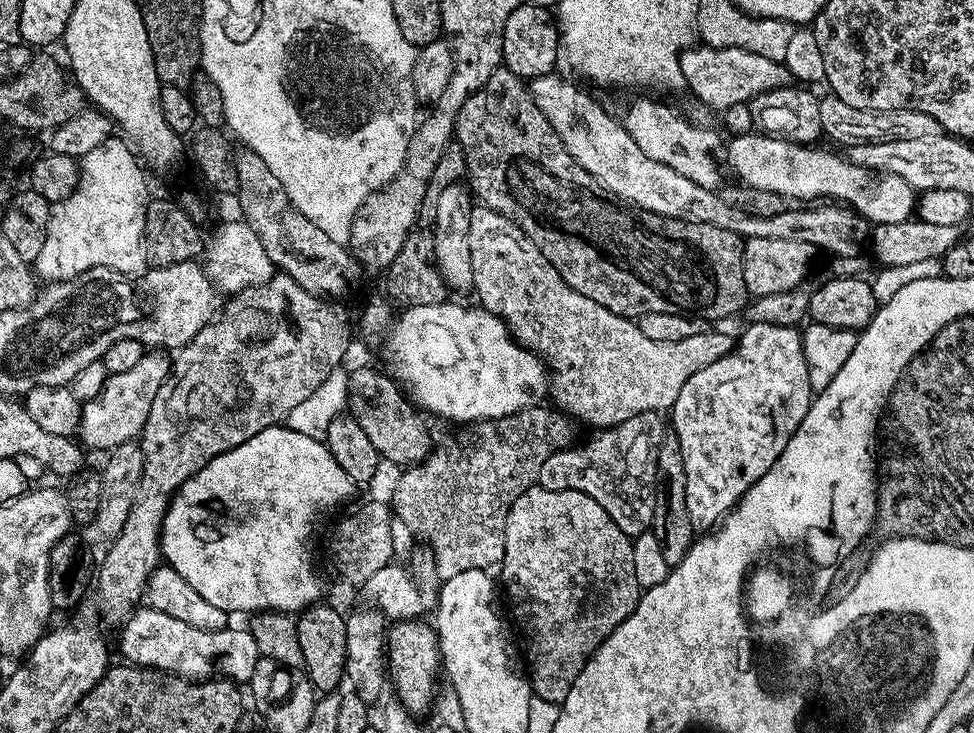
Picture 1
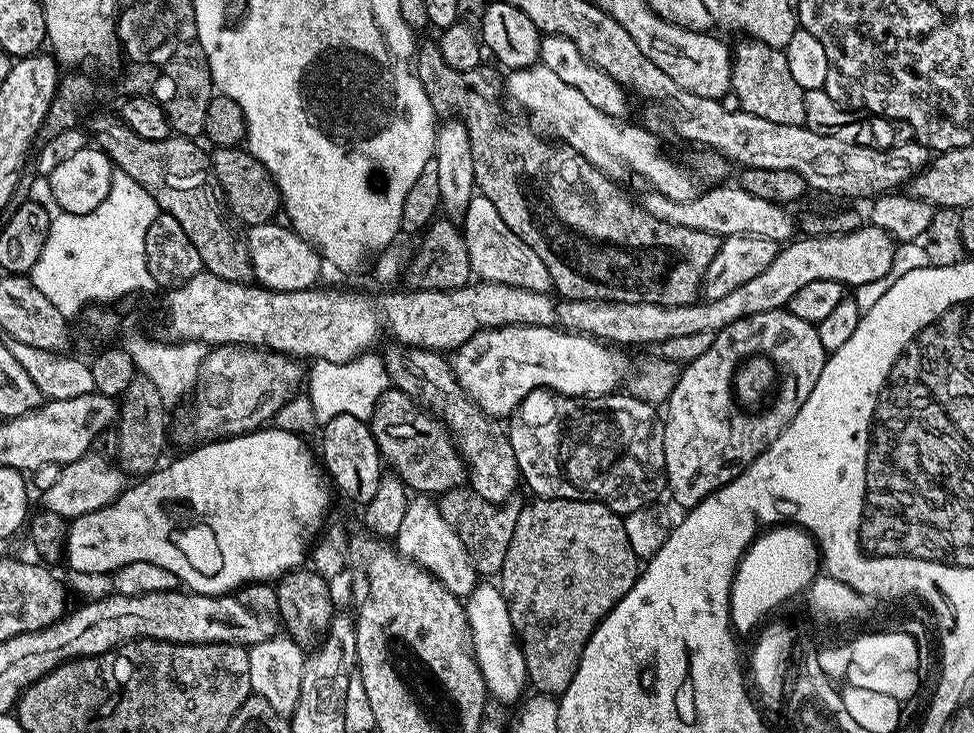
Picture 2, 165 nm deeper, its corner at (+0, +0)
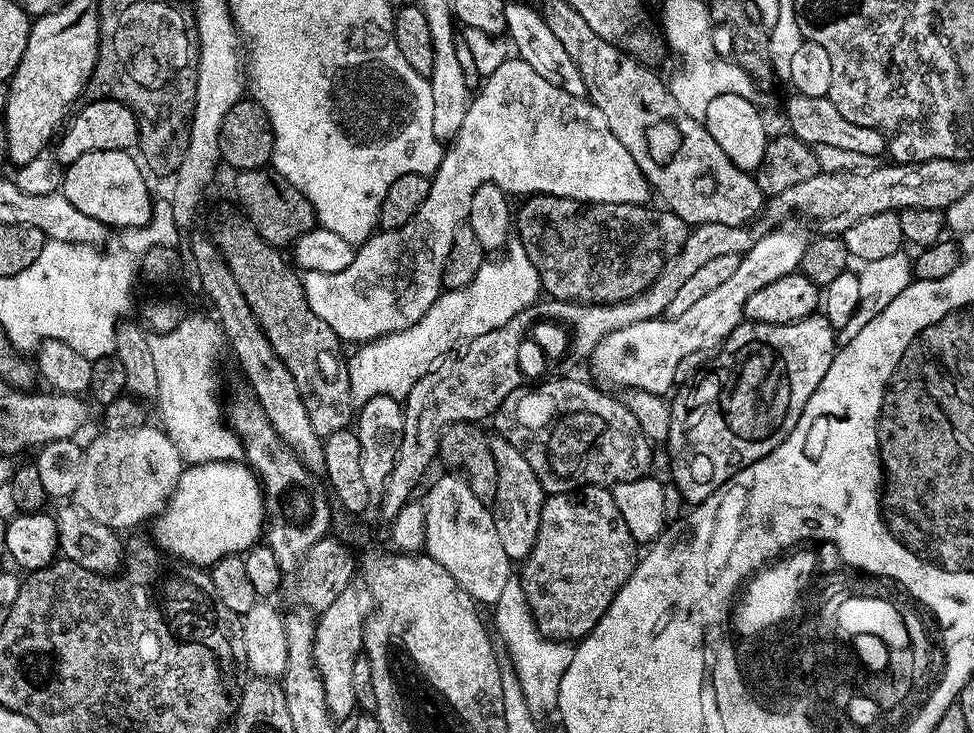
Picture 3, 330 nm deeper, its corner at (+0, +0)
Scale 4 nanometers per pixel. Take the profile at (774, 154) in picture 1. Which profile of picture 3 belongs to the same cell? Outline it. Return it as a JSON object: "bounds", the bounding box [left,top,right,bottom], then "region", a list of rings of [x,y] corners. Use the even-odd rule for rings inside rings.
{"bounds":[303,58,650,342],"region":[[[509,58],[506,62],[502,62],[502,66],[498,66],[498,70],[494,70],[494,74],[487,76],[475,95],[469,99],[466,118],[462,118],[462,127],[459,128],[455,138],[445,147],[442,162],[430,179],[432,181],[430,194],[426,194],[426,202],[422,202],[422,206],[418,206],[418,210],[414,214],[414,218],[410,218],[410,222],[406,222],[401,228],[380,230],[369,236],[363,244],[355,249],[351,262],[334,274],[326,274],[325,272],[303,273],[306,302],[310,306],[310,310],[314,314],[318,314],[318,318],[322,318],[322,322],[326,322],[326,326],[330,326],[330,330],[334,330],[334,334],[339,336],[341,341],[367,342],[377,340],[379,336],[388,336],[392,332],[414,328],[427,317],[430,306],[440,297],[442,291],[440,279],[444,273],[444,263],[452,245],[452,235],[455,234],[458,225],[467,221],[470,198],[474,194],[474,190],[478,190],[478,186],[493,184],[512,198],[515,198],[515,196],[527,198],[539,194],[542,196],[561,196],[567,200],[580,200],[583,204],[647,205],[649,203],[648,196],[650,197],[648,181],[645,180],[642,170],[638,170],[634,158],[630,158],[630,150],[626,150],[626,146],[622,146],[622,142],[618,142],[618,138],[614,138],[610,126],[606,126],[606,118],[602,118],[602,110],[598,110],[598,106],[594,106],[591,100],[583,96],[566,94],[566,90],[562,90],[556,84],[546,82],[546,78],[542,78],[542,74],[530,70],[530,66],[526,66],[526,62],[519,58]]]}

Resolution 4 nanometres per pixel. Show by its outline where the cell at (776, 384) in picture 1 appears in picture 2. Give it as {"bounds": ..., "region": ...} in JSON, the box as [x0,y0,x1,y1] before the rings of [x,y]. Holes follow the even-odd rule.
{"bounds":[662,310,826,510],"region":[[[781,310],[766,314],[754,314],[750,318],[742,318],[730,326],[726,326],[721,332],[716,333],[714,342],[710,346],[710,350],[706,350],[706,354],[694,358],[694,362],[683,365],[682,371],[676,377],[674,390],[666,401],[668,417],[665,415],[662,420],[664,449],[666,450],[666,474],[668,475],[666,488],[670,496],[672,492],[673,498],[681,504],[681,509],[687,510],[696,507],[709,494],[717,492],[719,488],[726,486],[734,478],[738,478],[738,474],[742,474],[742,470],[746,470],[746,466],[750,466],[750,462],[757,460],[772,445],[774,438],[778,438],[782,434],[782,430],[786,430],[786,426],[792,421],[794,414],[798,414],[800,404],[806,402],[806,398],[810,398],[810,390],[814,390],[814,382],[818,382],[818,374],[822,374],[825,359],[826,353],[822,342],[818,342],[816,325],[798,318],[790,311]]]}

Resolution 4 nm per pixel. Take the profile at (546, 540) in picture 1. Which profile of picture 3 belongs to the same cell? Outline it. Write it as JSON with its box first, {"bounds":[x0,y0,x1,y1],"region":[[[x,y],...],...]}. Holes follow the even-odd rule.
{"bounds":[518,484,638,642],"region":[[[586,484],[582,488],[577,488],[575,492],[554,492],[545,499],[542,506],[542,518],[538,522],[538,538],[530,550],[530,554],[522,561],[521,570],[518,572],[518,579],[522,590],[526,594],[528,608],[532,611],[532,620],[536,624],[536,629],[543,634],[547,640],[562,640],[565,642],[579,642],[584,637],[589,636],[594,630],[594,626],[606,614],[610,602],[626,586],[626,582],[631,578],[632,571],[635,570],[638,563],[638,545],[636,539],[626,530],[626,522],[622,522],[622,514],[618,514],[618,506],[614,506],[614,498],[607,487],[599,484]]]}

